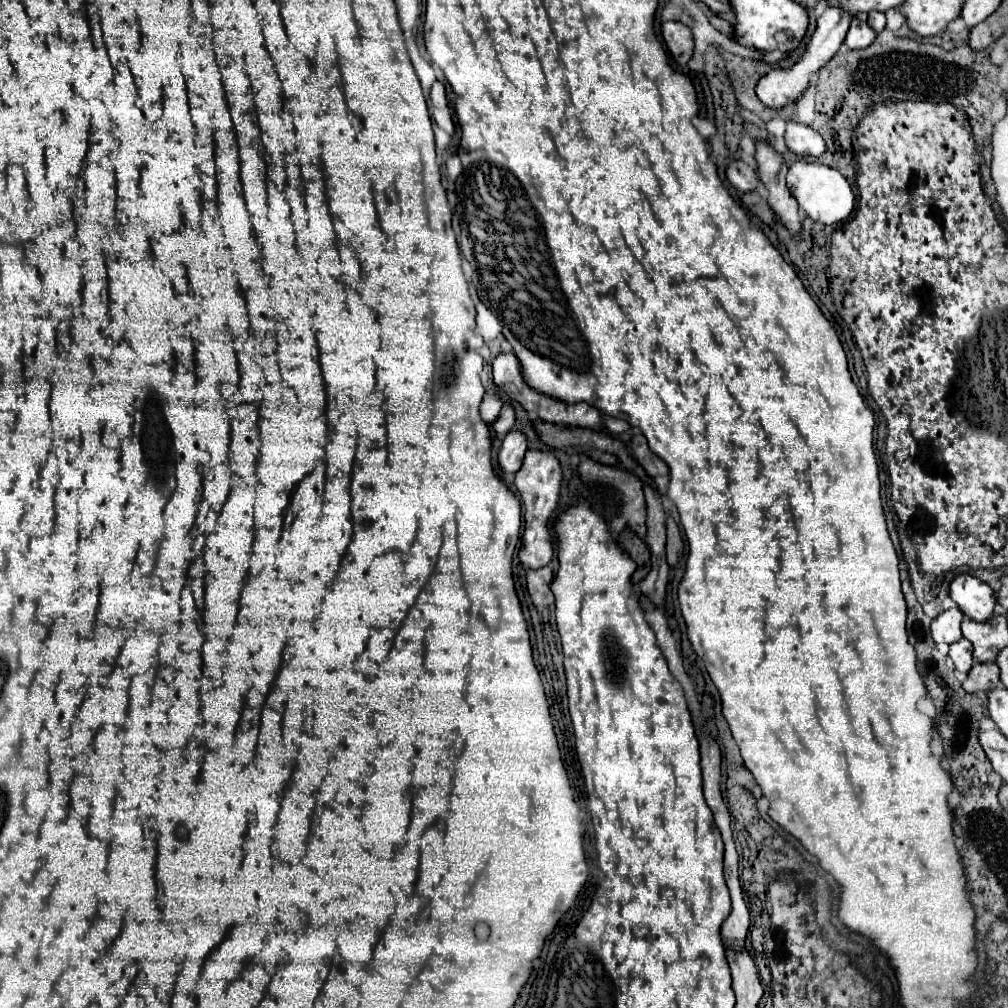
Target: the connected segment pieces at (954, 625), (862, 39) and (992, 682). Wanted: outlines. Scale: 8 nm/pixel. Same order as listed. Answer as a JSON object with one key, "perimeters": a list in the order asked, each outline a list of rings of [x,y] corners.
{"perimeters":[[[[951,608],[941,612],[933,622],[931,622],[931,636],[935,642],[945,642],[953,644],[961,638],[961,618],[963,612],[959,608]]],[[[853,18],[851,26],[849,26],[849,32],[845,36],[845,44],[849,48],[865,48],[875,40],[875,36],[877,34],[867,26],[867,22],[863,22],[859,18]]],[[[977,662],[973,668],[967,672],[967,678],[963,680],[963,690],[967,692],[977,692],[977,690],[989,690],[997,688],[999,682],[999,668],[995,662]]]]}

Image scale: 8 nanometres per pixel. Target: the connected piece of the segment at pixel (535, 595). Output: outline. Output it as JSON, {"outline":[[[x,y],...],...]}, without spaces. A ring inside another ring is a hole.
{"outline":[[[549,566],[527,570],[527,590],[535,606],[551,606],[553,604],[553,592],[551,592],[551,580],[553,570]]]}

